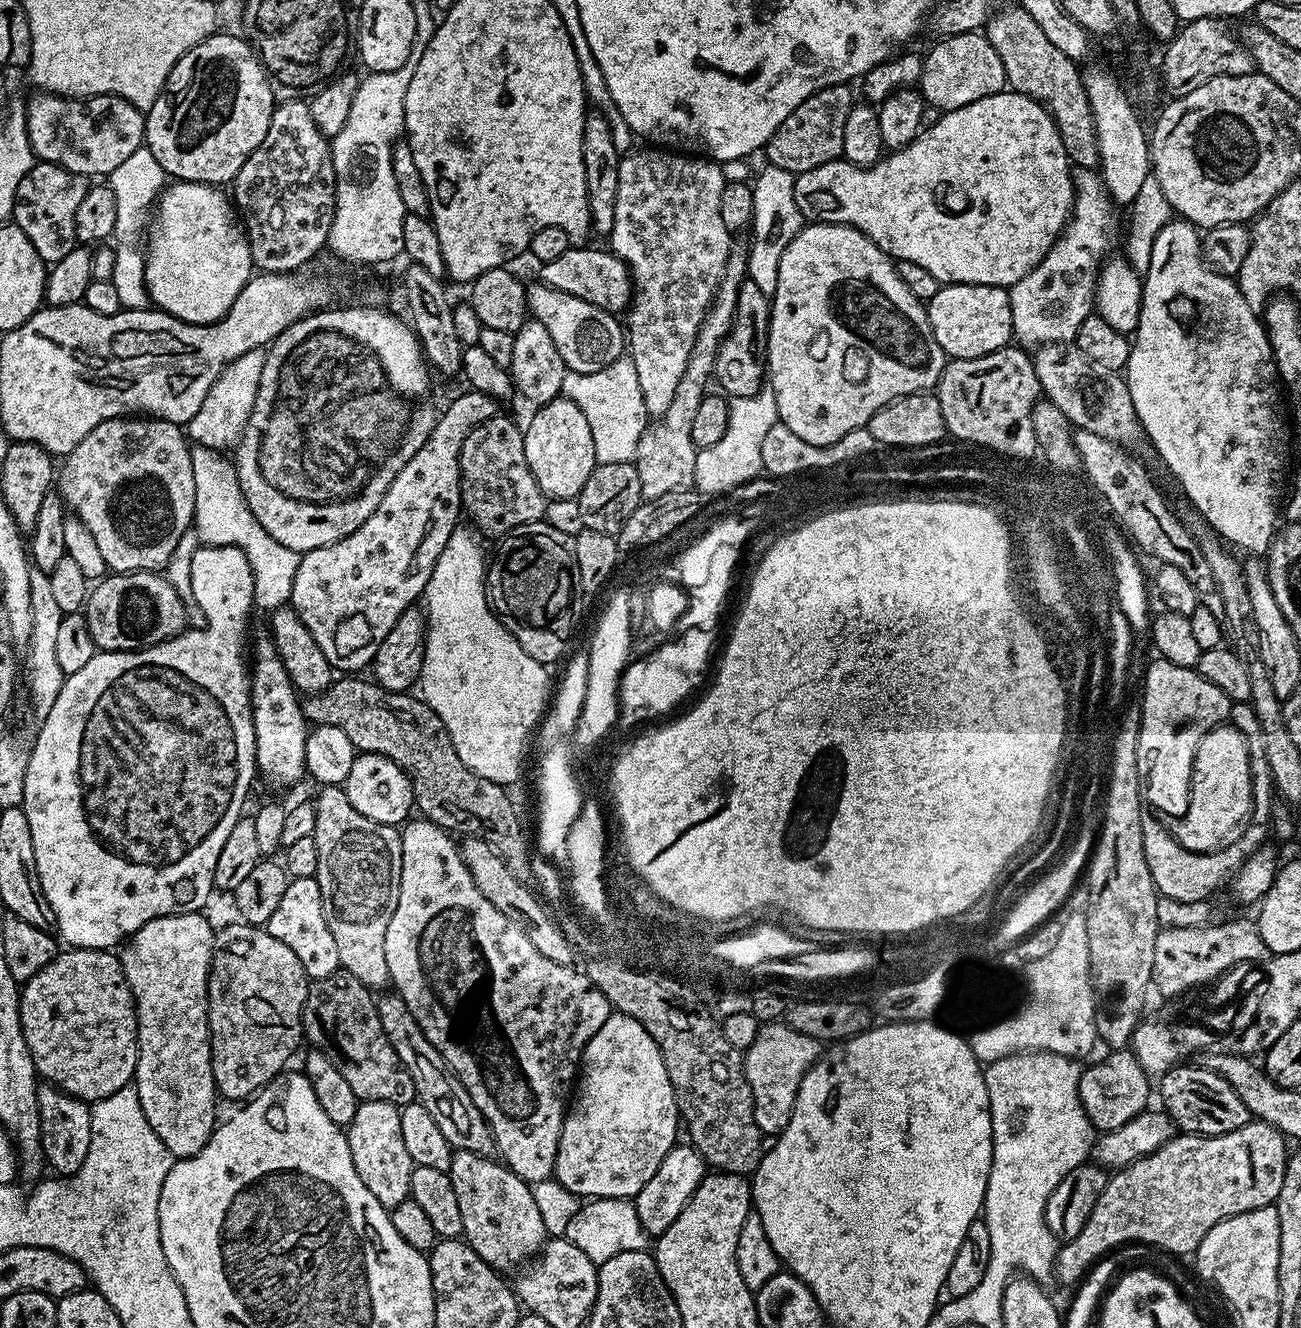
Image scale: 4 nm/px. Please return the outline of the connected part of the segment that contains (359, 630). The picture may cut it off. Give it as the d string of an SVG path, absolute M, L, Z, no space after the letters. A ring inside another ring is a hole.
M464 390L445 412L443 409L439 413L432 436L424 443L422 450L418 450L418 454L414 454L414 458L406 462L398 478L394 478L378 510L370 514L370 518L366 518L366 522L362 522L362 526L354 530L354 534L330 546L322 546L301 555L298 574L294 574L290 606L296 611L306 630L314 634L314 642L322 646L326 662L330 662L337 673L356 674L359 673L356 671L371 665L382 639L393 629L401 614L423 595L432 569L458 526L458 516L462 514L459 458L463 443L479 424L485 424L498 416L496 408L497 401L492 397Z

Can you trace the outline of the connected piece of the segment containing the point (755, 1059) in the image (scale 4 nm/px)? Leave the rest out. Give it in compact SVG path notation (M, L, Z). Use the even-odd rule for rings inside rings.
M787 1022L765 1023L758 1038L743 1053L744 1077L754 1098L754 1122L765 1137L775 1138L790 1122L798 1086L822 1055L822 1044L791 1028Z

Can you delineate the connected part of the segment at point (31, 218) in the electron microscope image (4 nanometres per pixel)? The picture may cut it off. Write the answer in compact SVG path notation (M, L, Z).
M33 163L31 170L18 182L16 201L11 219L30 238L34 250L44 259L45 265L53 266L77 247L74 230L74 214L90 187L87 176L68 172L57 164Z

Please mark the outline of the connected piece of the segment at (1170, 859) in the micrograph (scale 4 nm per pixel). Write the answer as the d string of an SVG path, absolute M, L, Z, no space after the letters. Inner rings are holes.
M1152 818L1145 819L1142 826L1144 849L1146 850L1146 866L1150 866L1150 874L1156 883L1157 893L1166 898L1174 898L1178 902L1198 902L1208 900L1215 888L1229 883L1236 869L1246 861L1249 849L1224 846L1214 852L1191 852L1184 849L1168 828L1160 828L1160 824Z

